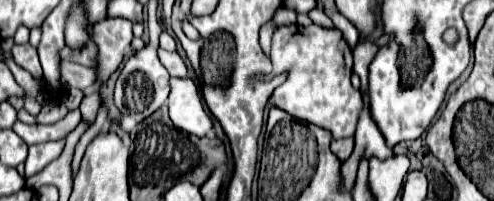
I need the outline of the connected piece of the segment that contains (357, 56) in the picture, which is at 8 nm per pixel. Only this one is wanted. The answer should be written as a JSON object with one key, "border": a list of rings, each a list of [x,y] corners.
{"border":[[[360,42],[352,51],[353,54],[353,72],[356,73],[361,80],[361,93],[365,93],[368,89],[368,68],[379,46],[371,42]]]}

